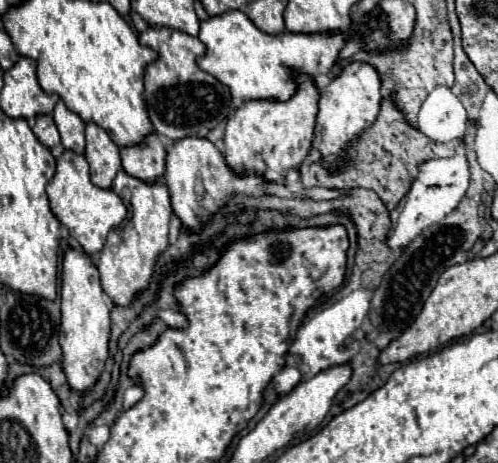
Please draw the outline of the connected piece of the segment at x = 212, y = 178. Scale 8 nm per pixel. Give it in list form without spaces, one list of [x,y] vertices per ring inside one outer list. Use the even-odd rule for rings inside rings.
[[[185,137],[175,141],[171,149],[167,149],[165,183],[171,195],[173,211],[179,215],[181,223],[191,229],[197,229],[205,219],[209,219],[209,215],[213,215],[219,209],[219,205],[223,205],[229,197],[237,193],[247,193],[247,195],[273,193],[279,197],[289,197],[289,189],[285,185],[263,181],[257,175],[233,175],[233,171],[229,171],[229,165],[225,163],[225,155],[205,137]],[[197,177],[203,181],[203,187],[205,187],[205,195],[201,199],[197,199],[197,193],[195,193]]]

